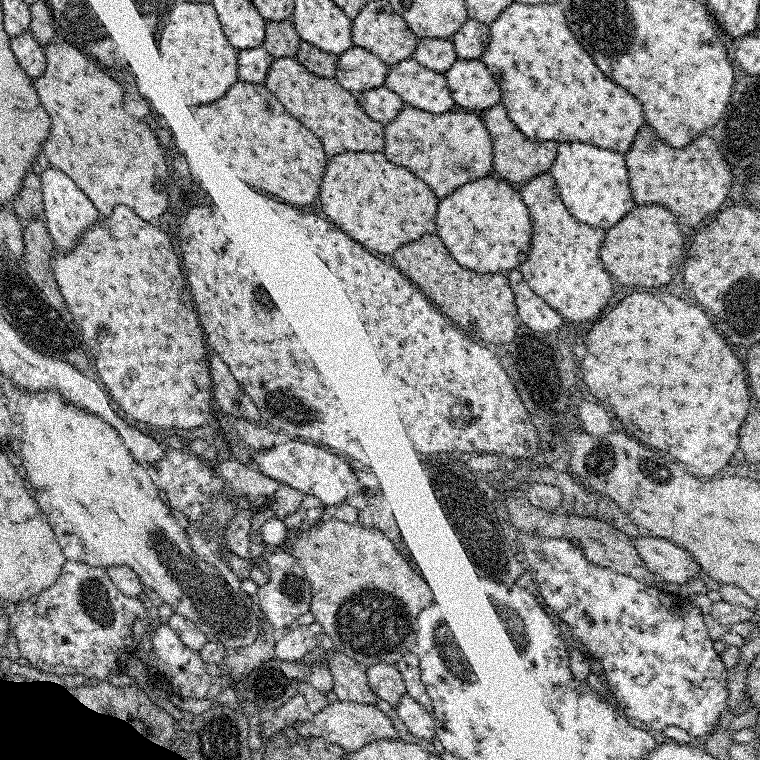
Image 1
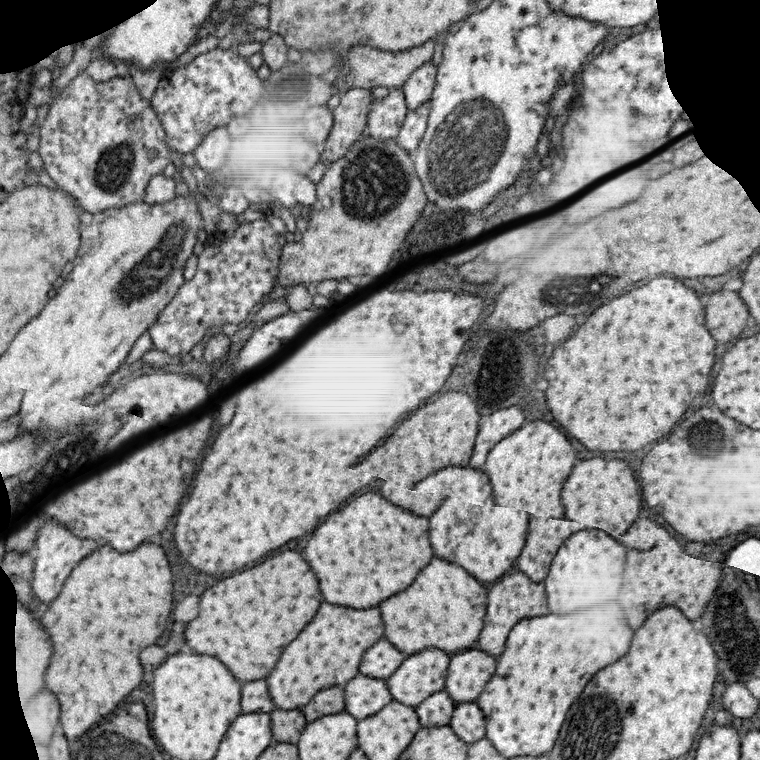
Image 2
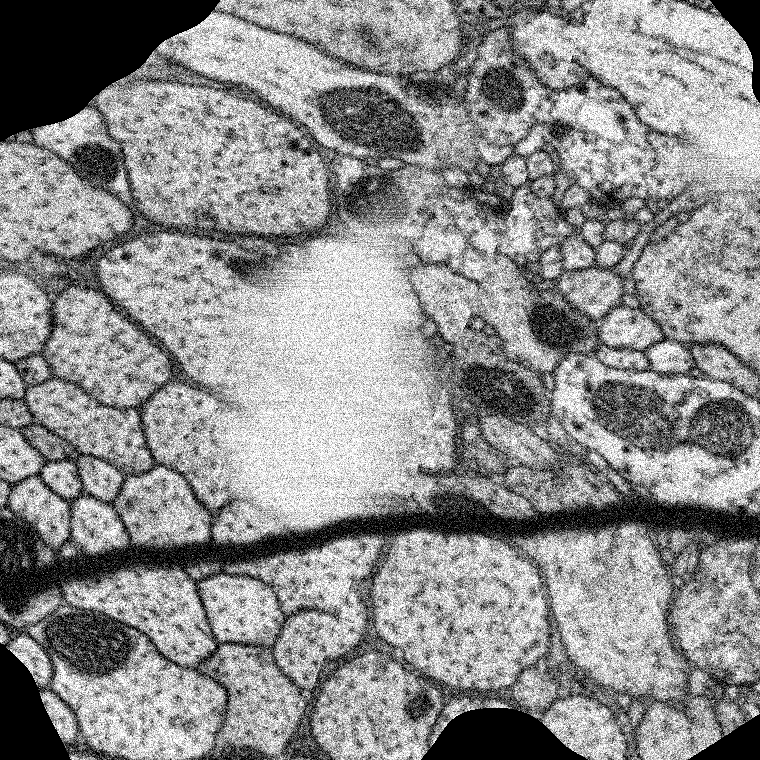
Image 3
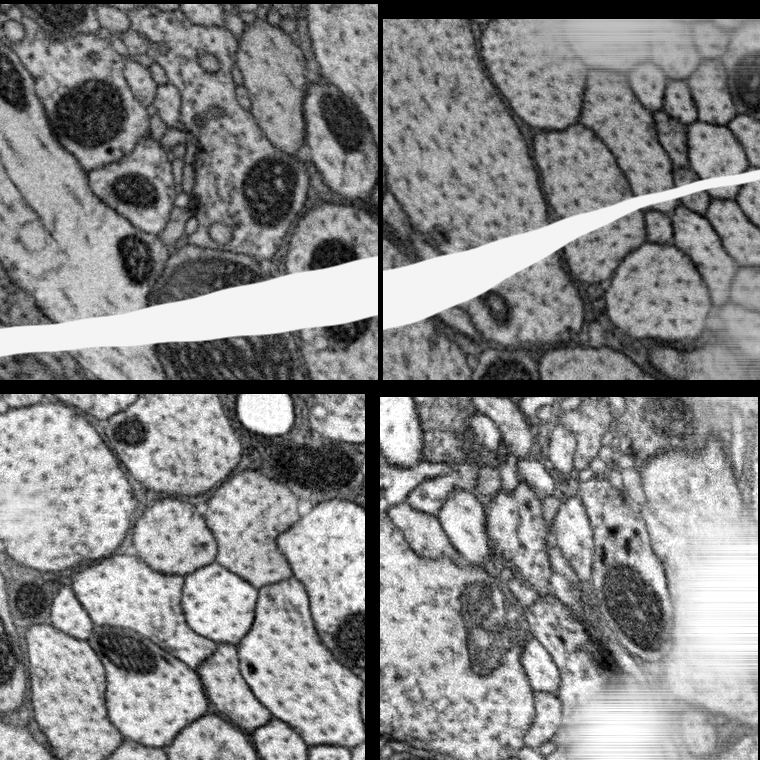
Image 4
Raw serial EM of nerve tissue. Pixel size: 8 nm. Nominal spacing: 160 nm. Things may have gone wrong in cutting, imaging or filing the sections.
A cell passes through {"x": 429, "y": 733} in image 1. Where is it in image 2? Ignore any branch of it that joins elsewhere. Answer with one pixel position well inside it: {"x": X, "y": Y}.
{"x": 416, "y": 93}

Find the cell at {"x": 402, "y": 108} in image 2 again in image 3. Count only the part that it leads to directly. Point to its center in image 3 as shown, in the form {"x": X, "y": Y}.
{"x": 621, "y": 328}

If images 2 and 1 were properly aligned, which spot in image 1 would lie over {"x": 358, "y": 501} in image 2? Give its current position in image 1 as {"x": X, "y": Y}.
{"x": 375, "y": 249}

